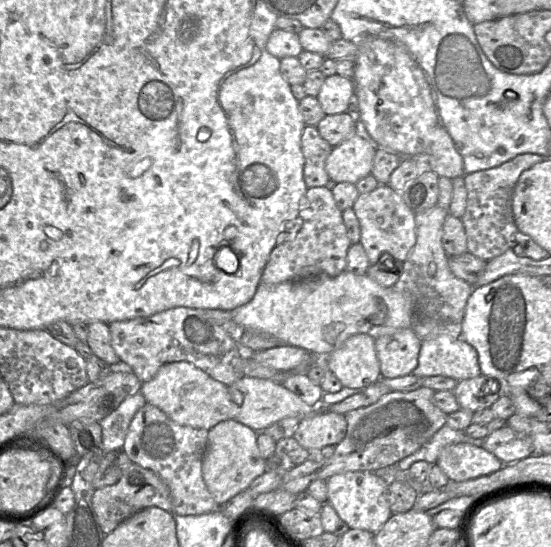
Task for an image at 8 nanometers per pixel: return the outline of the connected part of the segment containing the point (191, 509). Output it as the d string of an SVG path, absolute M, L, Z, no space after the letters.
M146 403L133 417L123 450L130 460L154 471L168 486L174 515L202 515L220 508L202 475L209 430L180 425L158 407Z

